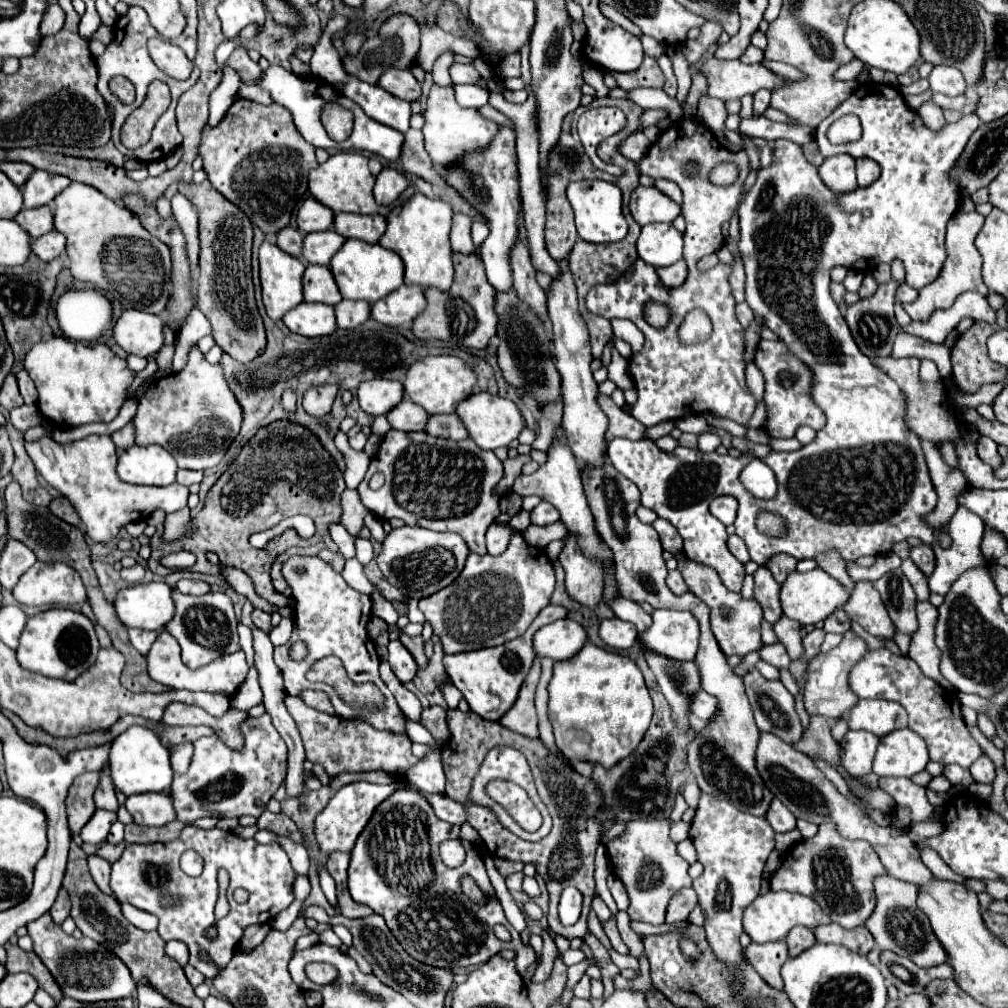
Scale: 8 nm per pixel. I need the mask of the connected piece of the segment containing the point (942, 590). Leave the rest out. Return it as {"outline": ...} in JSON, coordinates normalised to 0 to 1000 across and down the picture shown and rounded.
{"outline":[[[951,501],[949,509],[945,511],[945,515],[941,517],[941,531],[945,535],[945,541],[941,545],[934,545],[928,543],[928,551],[930,551],[930,563],[926,566],[926,570],[922,572],[922,584],[926,588],[938,590],[943,582],[943,578],[949,574],[949,570],[953,566],[959,566],[961,563],[971,563],[973,559],[977,559],[977,553],[973,551],[973,531],[975,531],[975,515],[969,513],[969,509],[961,509],[959,503]]]}

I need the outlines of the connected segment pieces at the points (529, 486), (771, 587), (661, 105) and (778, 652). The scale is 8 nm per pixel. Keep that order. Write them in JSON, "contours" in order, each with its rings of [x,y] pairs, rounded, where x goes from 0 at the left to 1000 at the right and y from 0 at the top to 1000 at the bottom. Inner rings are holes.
{"contours":[[[[557,422],[553,424],[553,428],[551,428],[551,432],[547,436],[547,441],[543,445],[543,459],[537,461],[529,471],[515,471],[511,481],[509,481],[509,485],[517,493],[533,491],[539,497],[545,497],[557,509],[557,517],[561,519],[561,523],[574,531],[574,541],[576,541],[580,551],[590,553],[596,561],[598,561],[600,555],[606,555],[604,543],[592,533],[592,529],[588,525],[588,511],[586,511],[586,505],[584,505],[580,489],[578,489],[578,479],[576,479],[574,463],[572,463],[572,457],[570,457],[568,449],[566,449],[566,445],[563,443],[561,428],[559,428]]],[[[751,564],[749,570],[749,582],[747,582],[747,594],[753,596],[753,600],[757,602],[757,612],[763,616],[763,618],[769,618],[777,606],[775,606],[775,600],[773,600],[773,580],[771,576],[767,576],[767,570],[761,566],[761,564]]],[[[628,88],[624,90],[623,98],[639,108],[661,109],[668,121],[673,121],[678,116],[678,110],[674,101],[664,96],[658,88]]],[[[775,636],[769,638],[769,640],[757,640],[755,646],[753,646],[753,650],[755,650],[757,656],[769,660],[771,664],[773,662],[783,662],[783,658],[785,658],[785,654],[781,650],[781,644],[779,644],[779,640]]]]}

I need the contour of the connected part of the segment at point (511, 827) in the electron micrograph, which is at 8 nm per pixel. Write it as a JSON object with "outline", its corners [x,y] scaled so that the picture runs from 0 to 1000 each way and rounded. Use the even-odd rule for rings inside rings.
{"outline":[[[489,741],[485,747],[483,747],[483,751],[481,751],[481,755],[477,757],[477,761],[475,761],[475,765],[473,765],[473,769],[469,771],[469,777],[467,777],[467,785],[465,785],[465,791],[463,793],[467,793],[465,797],[471,797],[471,799],[479,799],[479,801],[483,801],[483,803],[487,803],[489,807],[491,807],[491,811],[493,811],[493,814],[503,822],[503,824],[507,824],[509,828],[513,828],[513,830],[517,830],[517,832],[521,832],[521,834],[535,834],[535,832],[539,832],[545,824],[547,824],[547,809],[545,809],[545,805],[543,805],[543,801],[539,799],[539,795],[537,795],[537,791],[533,789],[533,783],[531,783],[531,777],[529,777],[529,769],[525,767],[525,759],[523,759],[523,755],[521,755],[521,751],[513,745],[513,743],[507,743],[507,741]],[[493,771],[503,771],[503,773],[507,773],[507,775],[511,775],[513,779],[517,779],[523,787],[525,787],[525,791],[527,791],[527,795],[531,797],[531,801],[537,805],[537,809],[539,809],[539,818],[537,818],[537,822],[533,824],[533,826],[523,826],[523,824],[519,824],[499,803],[497,803],[497,799],[493,799],[491,795],[487,795],[483,789],[481,789],[481,777],[485,777],[487,773],[493,773]]]}

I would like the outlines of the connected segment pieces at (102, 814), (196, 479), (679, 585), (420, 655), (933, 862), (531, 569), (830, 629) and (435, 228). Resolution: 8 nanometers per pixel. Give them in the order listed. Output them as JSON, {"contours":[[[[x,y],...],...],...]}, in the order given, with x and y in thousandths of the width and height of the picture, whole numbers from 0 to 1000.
{"contours":[[[[96,803],[94,809],[88,813],[88,816],[80,822],[78,830],[82,832],[82,836],[92,836],[98,838],[106,832],[110,818],[116,814],[116,807],[114,805],[104,805],[104,803]]],[[[176,467],[176,477],[178,479],[199,479],[201,475],[201,467]]],[[[670,564],[670,566],[664,566],[664,570],[662,570],[662,580],[664,580],[664,584],[670,588],[670,590],[676,590],[676,588],[680,588],[682,586],[682,580],[680,580],[680,576],[678,576],[678,572],[676,572],[676,568]]],[[[398,626],[396,636],[406,644],[406,648],[412,652],[414,660],[420,664],[420,662],[424,660],[424,652],[422,652],[422,648],[420,648],[420,634],[418,634],[418,632],[406,632],[406,630],[402,630],[402,628]]],[[[917,841],[912,846],[917,858],[923,862],[929,872],[949,874],[949,876],[955,876],[957,874],[955,870],[951,870],[949,866],[945,866],[927,843]]],[[[515,507],[504,518],[509,524],[509,533],[503,541],[503,545],[497,551],[471,551],[467,549],[463,553],[461,564],[457,566],[457,570],[443,580],[441,584],[416,594],[416,604],[420,606],[422,614],[428,618],[430,628],[436,630],[438,638],[439,638],[439,646],[449,650],[449,648],[457,648],[457,646],[471,646],[471,644],[479,644],[479,642],[493,642],[499,640],[515,630],[519,630],[523,626],[523,622],[529,618],[529,614],[533,612],[533,608],[545,600],[549,584],[551,584],[551,566],[549,561],[543,553],[543,549],[539,545],[527,543],[521,535],[519,535],[519,525],[525,523],[525,508]]],[[[822,610],[822,614],[818,616],[816,626],[818,628],[838,628],[838,626],[842,626],[842,622],[844,622],[842,616],[840,618],[834,618],[834,616],[830,616],[828,610]]],[[[412,189],[406,197],[396,201],[384,215],[384,229],[378,235],[378,243],[382,247],[392,249],[398,253],[402,261],[402,281],[404,283],[418,283],[418,285],[434,285],[443,289],[449,281],[449,259],[447,259],[447,243],[445,243],[445,229],[447,229],[449,207],[441,199],[426,197],[420,191]]]]}

